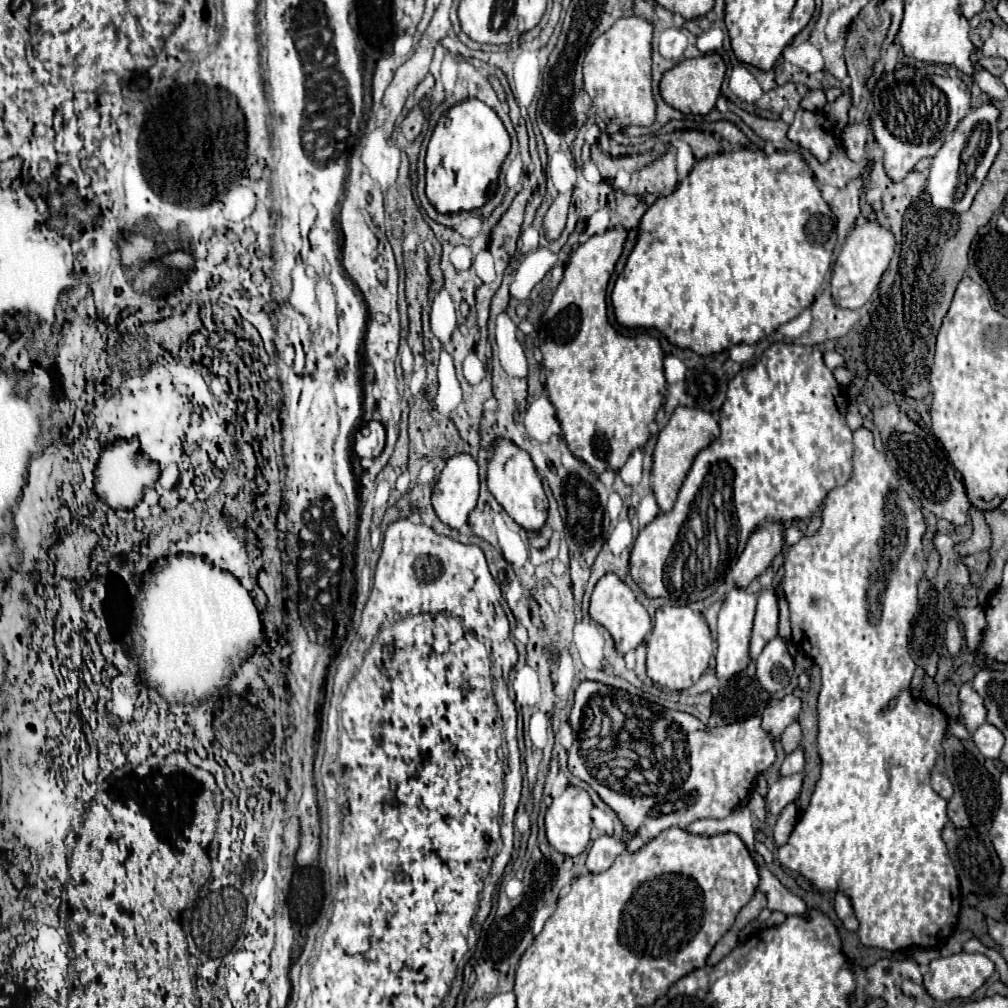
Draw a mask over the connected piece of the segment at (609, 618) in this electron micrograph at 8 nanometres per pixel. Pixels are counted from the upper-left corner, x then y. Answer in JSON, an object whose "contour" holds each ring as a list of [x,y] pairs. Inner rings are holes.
{"contour":[[[606,573],[596,583],[590,599],[590,617],[608,629],[620,653],[636,649],[644,641],[644,637],[652,631],[652,617],[648,615],[646,607],[636,599],[634,591],[616,573]]]}

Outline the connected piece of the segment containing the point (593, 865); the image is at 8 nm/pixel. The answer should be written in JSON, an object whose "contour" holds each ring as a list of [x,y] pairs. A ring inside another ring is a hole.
{"contour":[[[600,835],[600,837],[592,843],[592,847],[590,847],[590,851],[588,851],[588,859],[586,859],[588,871],[598,873],[598,871],[608,869],[608,867],[614,863],[614,859],[616,859],[624,849],[626,849],[626,843],[624,843],[620,837],[616,837],[616,835]]]}

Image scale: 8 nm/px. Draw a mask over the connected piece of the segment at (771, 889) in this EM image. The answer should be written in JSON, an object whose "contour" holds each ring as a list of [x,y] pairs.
{"contour":[[[756,857],[758,863],[758,873],[760,873],[760,883],[758,883],[758,891],[766,895],[768,899],[768,909],[770,911],[782,911],[786,915],[804,915],[806,913],[806,903],[792,895],[770,871],[766,865],[760,863],[760,859]]]}

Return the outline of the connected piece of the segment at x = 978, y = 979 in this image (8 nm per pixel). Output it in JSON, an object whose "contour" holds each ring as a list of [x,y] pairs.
{"contour":[[[956,953],[948,957],[938,957],[930,961],[928,973],[924,975],[924,987],[926,991],[938,999],[938,1001],[950,1001],[950,999],[966,999],[970,997],[992,973],[994,973],[994,963],[982,955],[982,953]]]}

